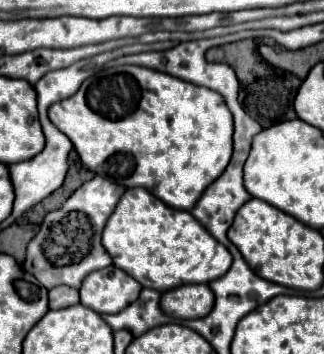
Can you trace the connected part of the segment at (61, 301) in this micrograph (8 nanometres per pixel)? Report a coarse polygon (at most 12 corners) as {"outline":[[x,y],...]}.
{"outline":[[60,285],[50,291],[50,309],[80,303],[74,287]]}

